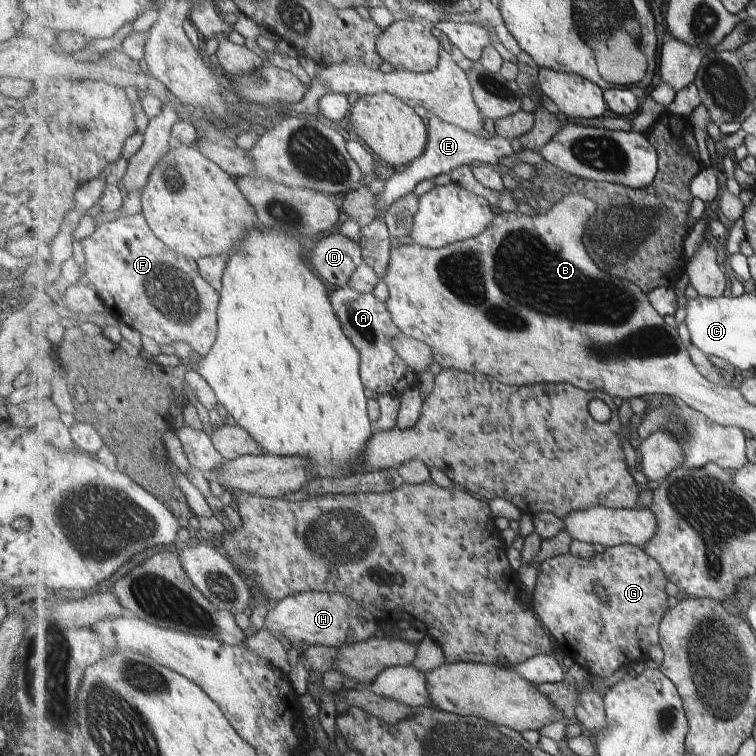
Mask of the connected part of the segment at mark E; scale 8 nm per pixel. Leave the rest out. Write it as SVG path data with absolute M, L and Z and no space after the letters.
M430 114L427 117L428 123L428 141L425 152L416 158L402 172L395 173L391 176L385 186L383 192L378 194L377 210L378 216L388 211L388 208L402 196L413 192L417 188L419 182L439 176L439 174L449 173L451 170L459 168L464 164L475 164L475 162L499 164L503 156L513 154L511 141L504 139L501 135L495 134L490 139L483 139L475 136L474 133L466 131L460 126L453 123L445 122L436 114Z

